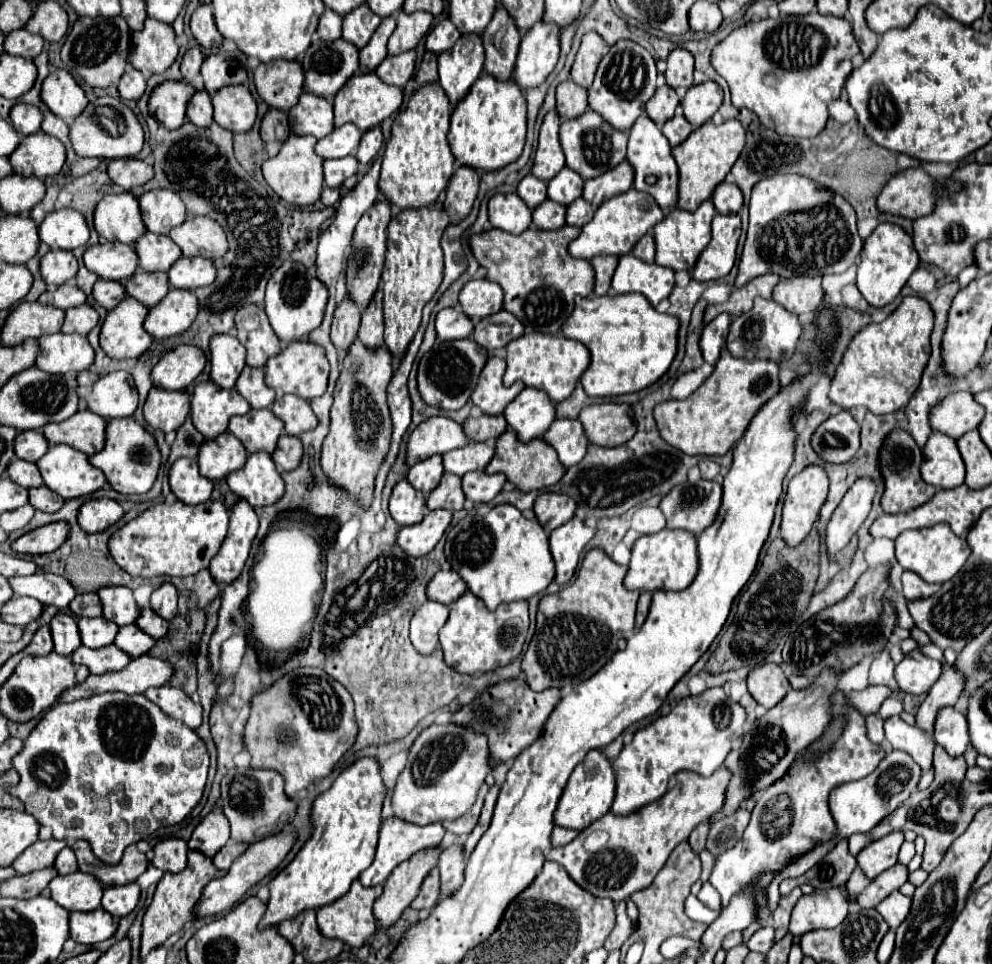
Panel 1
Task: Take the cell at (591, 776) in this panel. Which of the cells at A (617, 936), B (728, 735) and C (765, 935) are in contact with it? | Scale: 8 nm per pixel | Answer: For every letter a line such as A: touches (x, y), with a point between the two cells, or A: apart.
A: apart
B: touches (615, 785)
C: apart

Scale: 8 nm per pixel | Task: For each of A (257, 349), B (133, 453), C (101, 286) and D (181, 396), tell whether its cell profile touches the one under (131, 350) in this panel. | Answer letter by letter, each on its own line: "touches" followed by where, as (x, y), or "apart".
A: apart
B: apart
C: touches (118, 303)
D: apart

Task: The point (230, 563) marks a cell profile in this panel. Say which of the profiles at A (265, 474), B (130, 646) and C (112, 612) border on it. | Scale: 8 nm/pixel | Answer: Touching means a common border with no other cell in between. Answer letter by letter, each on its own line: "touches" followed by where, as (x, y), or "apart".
A: touches (248, 502)
B: apart
C: apart

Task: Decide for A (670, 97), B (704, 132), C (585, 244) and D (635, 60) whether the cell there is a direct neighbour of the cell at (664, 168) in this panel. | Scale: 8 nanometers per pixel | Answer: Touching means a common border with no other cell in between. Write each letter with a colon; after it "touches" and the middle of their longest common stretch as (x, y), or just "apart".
A: touches (652, 119)
B: touches (678, 175)
C: touches (649, 195)
D: touches (635, 121)

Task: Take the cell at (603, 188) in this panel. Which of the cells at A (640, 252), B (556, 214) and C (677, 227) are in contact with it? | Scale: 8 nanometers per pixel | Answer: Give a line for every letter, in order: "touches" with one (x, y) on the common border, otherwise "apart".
A: apart
B: apart
C: apart

